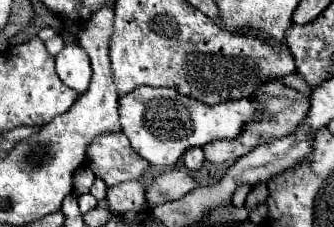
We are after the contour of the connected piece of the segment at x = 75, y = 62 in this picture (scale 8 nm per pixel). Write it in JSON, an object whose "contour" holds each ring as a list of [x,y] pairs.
{"contour":[[[77,39],[65,43],[61,53],[55,57],[55,63],[57,75],[67,87],[75,89],[77,93],[87,91],[87,85],[91,81],[91,65],[87,51],[79,45]]]}

